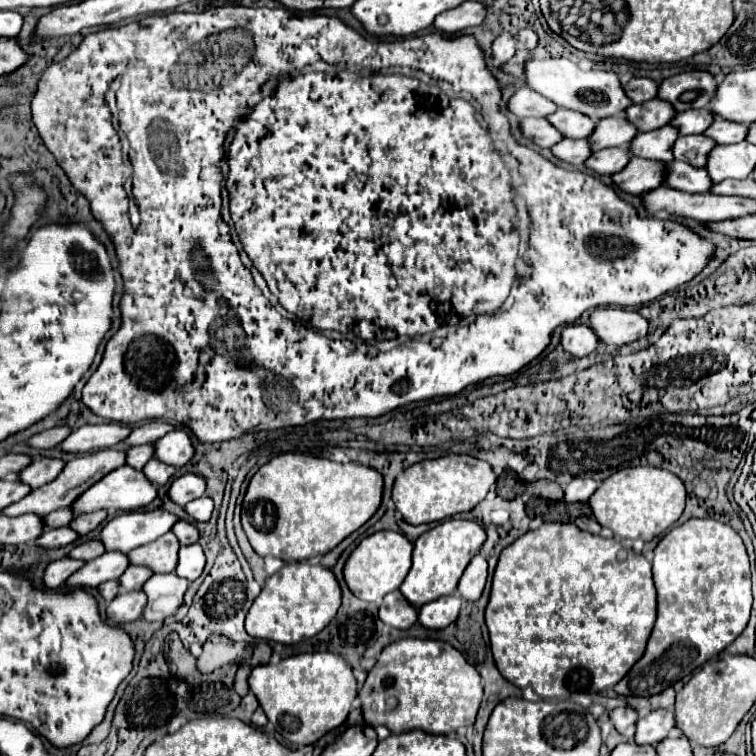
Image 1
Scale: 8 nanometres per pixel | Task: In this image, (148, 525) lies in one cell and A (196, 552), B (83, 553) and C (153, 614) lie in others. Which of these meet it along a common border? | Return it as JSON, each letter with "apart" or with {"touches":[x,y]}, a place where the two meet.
{"A":"apart","B":{"touches":[102,544]},"C":"apart"}

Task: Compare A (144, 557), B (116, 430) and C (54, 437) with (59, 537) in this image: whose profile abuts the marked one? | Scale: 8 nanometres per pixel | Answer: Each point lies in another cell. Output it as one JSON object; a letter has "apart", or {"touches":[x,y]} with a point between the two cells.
{"A":"apart","B":"apart","C":"apart"}

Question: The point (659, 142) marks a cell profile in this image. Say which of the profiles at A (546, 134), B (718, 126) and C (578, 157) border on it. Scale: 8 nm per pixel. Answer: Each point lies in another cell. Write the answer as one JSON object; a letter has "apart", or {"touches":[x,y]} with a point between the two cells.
{"A":"apart","B":"apart","C":"apart"}

